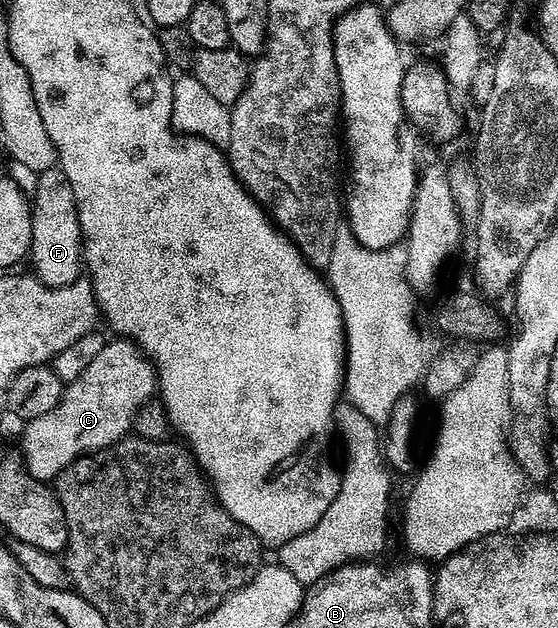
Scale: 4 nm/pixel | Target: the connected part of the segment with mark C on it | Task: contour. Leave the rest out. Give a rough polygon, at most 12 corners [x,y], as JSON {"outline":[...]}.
{"outline":[[111,338],[41,418],[29,474],[54,481],[132,431],[155,365]]}

